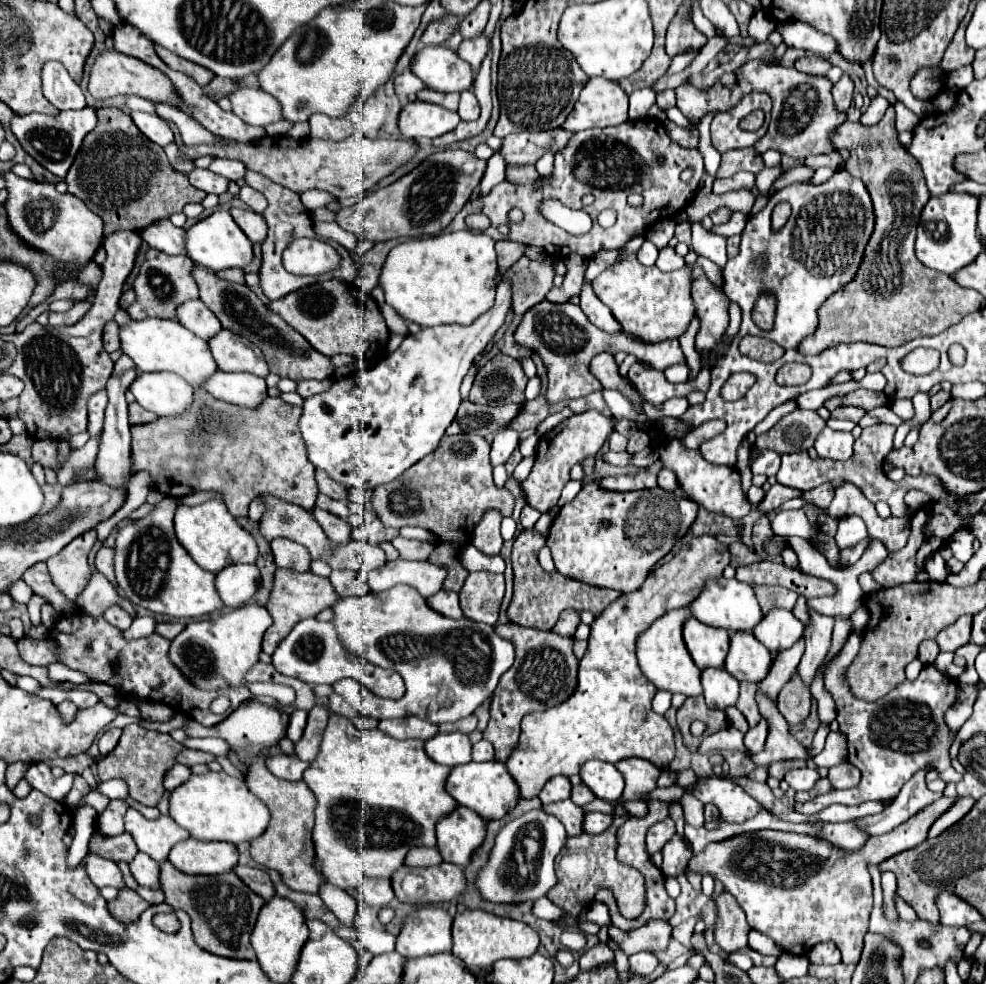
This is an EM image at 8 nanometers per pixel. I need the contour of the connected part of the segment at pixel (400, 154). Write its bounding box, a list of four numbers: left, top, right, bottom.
[178,135,418,199]

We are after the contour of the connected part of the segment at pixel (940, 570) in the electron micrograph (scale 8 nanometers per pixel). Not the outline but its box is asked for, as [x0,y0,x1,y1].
[926,551,948,581]

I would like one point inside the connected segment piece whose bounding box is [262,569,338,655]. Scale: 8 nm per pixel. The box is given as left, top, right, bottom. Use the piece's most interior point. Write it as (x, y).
(295, 596)

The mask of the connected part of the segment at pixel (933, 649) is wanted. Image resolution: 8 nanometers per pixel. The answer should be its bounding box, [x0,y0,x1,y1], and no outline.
[918,639,940,665]

